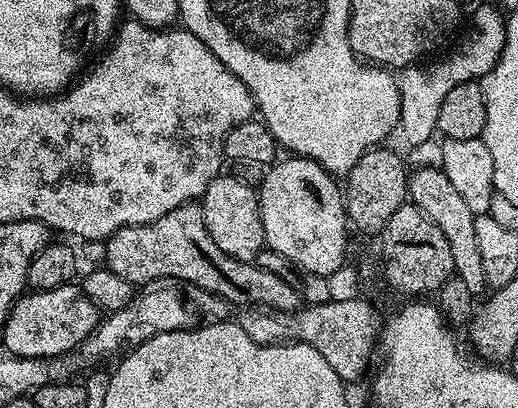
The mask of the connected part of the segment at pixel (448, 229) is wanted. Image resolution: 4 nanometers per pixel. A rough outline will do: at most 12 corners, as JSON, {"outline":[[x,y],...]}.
{"outline":[[443,169],[409,173],[411,205],[438,224],[455,277],[486,290],[477,215]]}

